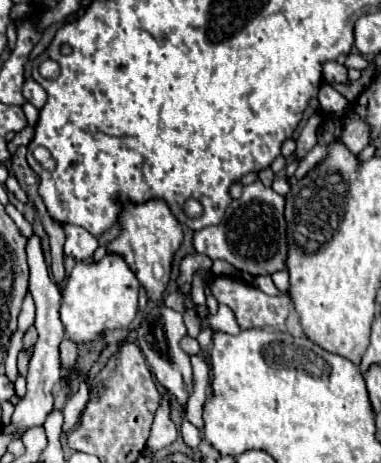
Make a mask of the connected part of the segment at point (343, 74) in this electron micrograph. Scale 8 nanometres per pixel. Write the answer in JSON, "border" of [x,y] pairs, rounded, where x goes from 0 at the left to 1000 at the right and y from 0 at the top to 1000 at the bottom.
{"border":[[[858,134],[848,138],[848,160],[890,160],[890,168],[879,164],[864,164],[864,177],[895,177],[895,181],[916,181],[916,168],[911,168],[911,147],[900,138],[885,138],[885,134]]]}

